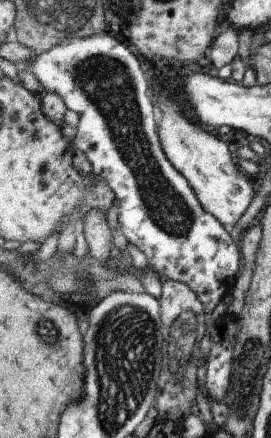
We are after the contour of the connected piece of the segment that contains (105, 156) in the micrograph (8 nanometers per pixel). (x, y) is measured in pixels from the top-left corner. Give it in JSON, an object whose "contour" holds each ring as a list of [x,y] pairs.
{"contour":[[[99,32],[89,38],[71,38],[51,52],[39,54],[31,64],[25,64],[25,70],[35,74],[47,92],[63,96],[67,110],[79,114],[77,132],[71,142],[75,150],[85,154],[93,174],[113,190],[119,202],[119,230],[127,242],[145,254],[147,270],[155,272],[161,282],[175,280],[187,284],[205,306],[211,340],[211,354],[205,358],[205,394],[219,404],[231,388],[233,346],[241,326],[237,316],[225,312],[213,320],[211,314],[235,288],[239,250],[229,238],[229,230],[201,208],[189,182],[163,154],[151,112],[151,88],[147,88],[139,60],[127,50],[127,44],[121,44],[107,32]]]}

